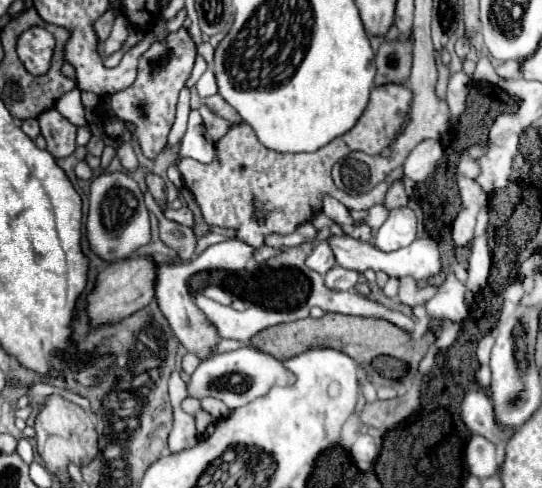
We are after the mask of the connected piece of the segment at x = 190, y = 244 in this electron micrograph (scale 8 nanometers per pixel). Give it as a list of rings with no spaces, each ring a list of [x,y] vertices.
[[[157,213],[157,219],[159,219],[161,241],[167,247],[175,249],[181,259],[191,259],[195,255],[195,245],[197,245],[197,237],[195,237],[193,229],[179,225],[175,221],[169,221],[163,213]]]

